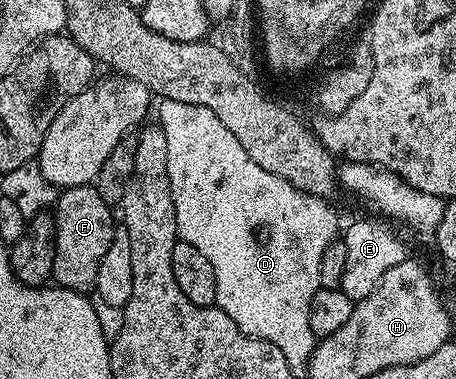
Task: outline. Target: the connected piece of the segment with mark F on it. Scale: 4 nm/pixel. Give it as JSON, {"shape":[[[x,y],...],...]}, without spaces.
{"shape":[[[91,183],[64,188],[57,195],[54,203],[56,248],[52,280],[59,287],[85,294],[91,293],[95,289],[98,262],[102,262],[102,254],[106,254],[106,250],[110,250],[110,242],[118,227],[117,217],[115,220],[112,212],[114,212],[113,205],[106,203],[102,194],[98,194],[98,190]]]}

